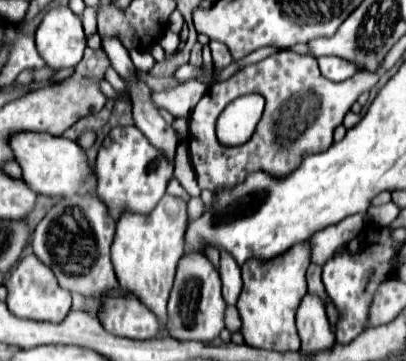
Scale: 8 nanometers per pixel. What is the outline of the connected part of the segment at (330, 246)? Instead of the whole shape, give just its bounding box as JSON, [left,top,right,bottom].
[309,214,369,264]

